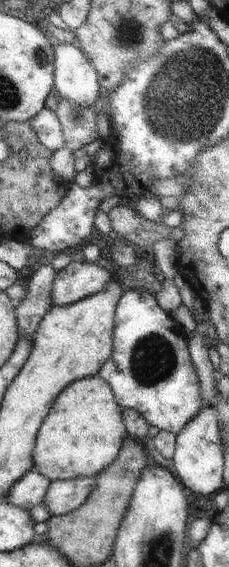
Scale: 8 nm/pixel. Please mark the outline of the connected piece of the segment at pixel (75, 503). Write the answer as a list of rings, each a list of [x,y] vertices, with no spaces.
[[[94,478],[51,481],[45,496],[45,508],[51,515],[66,515],[82,506],[90,496]]]

